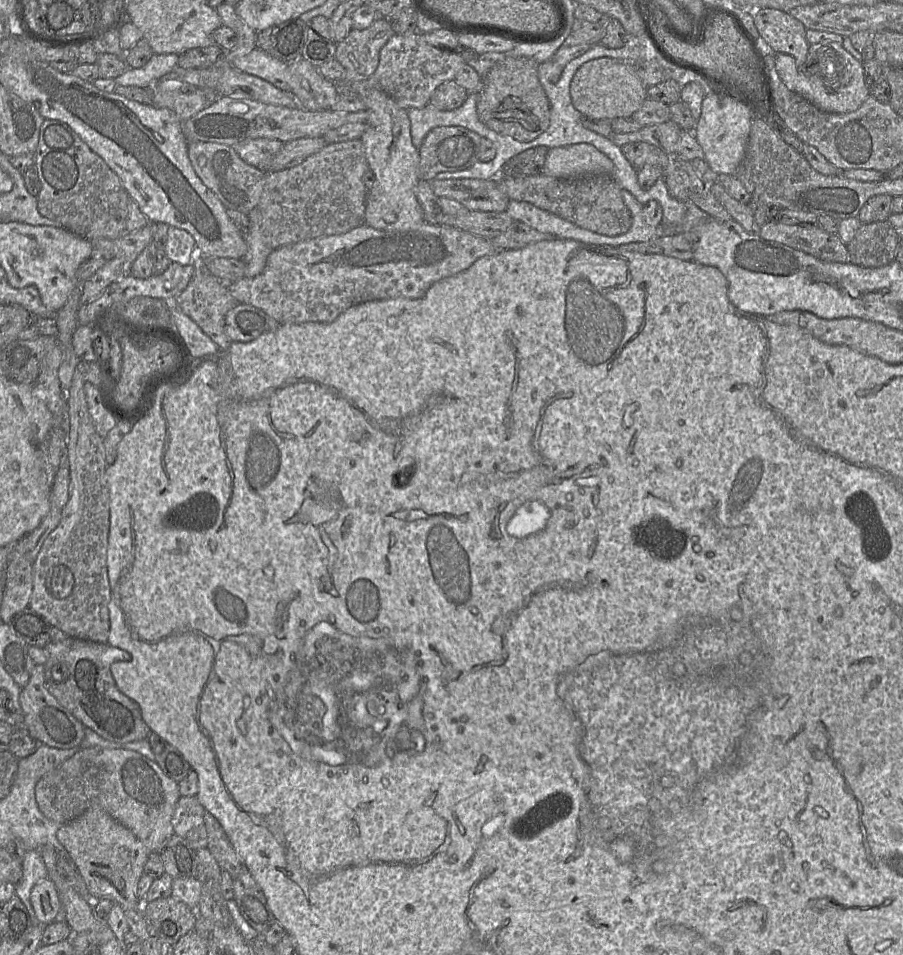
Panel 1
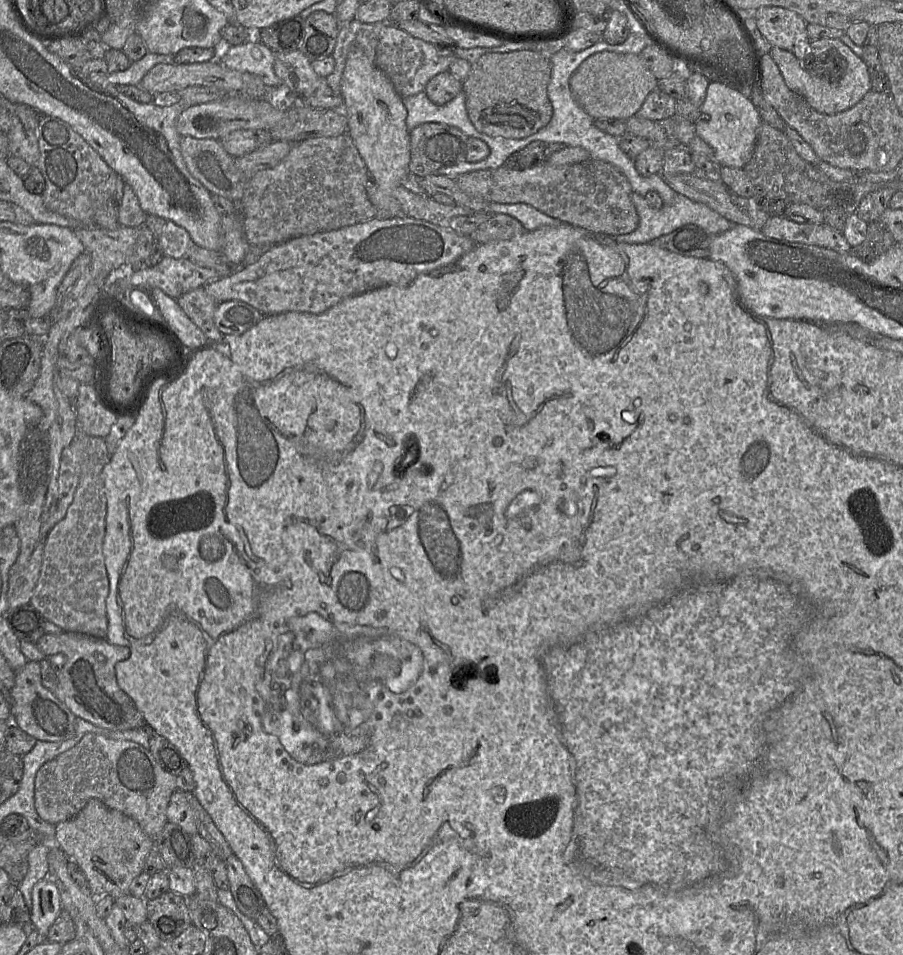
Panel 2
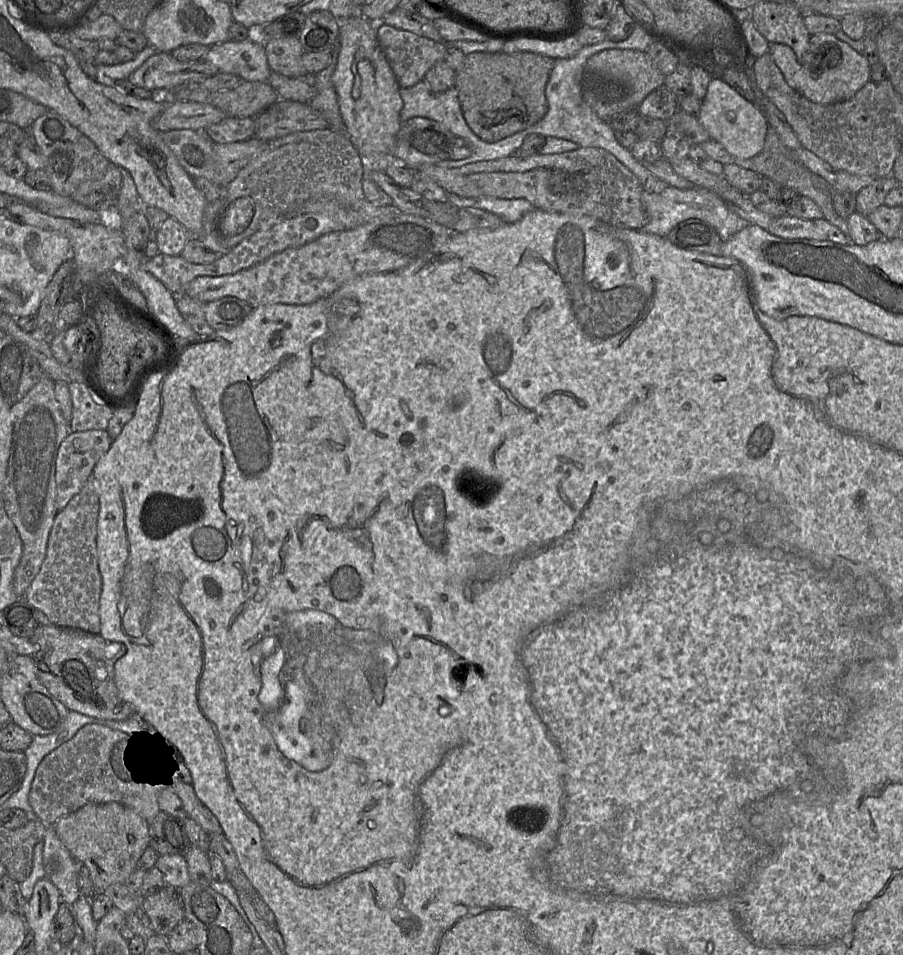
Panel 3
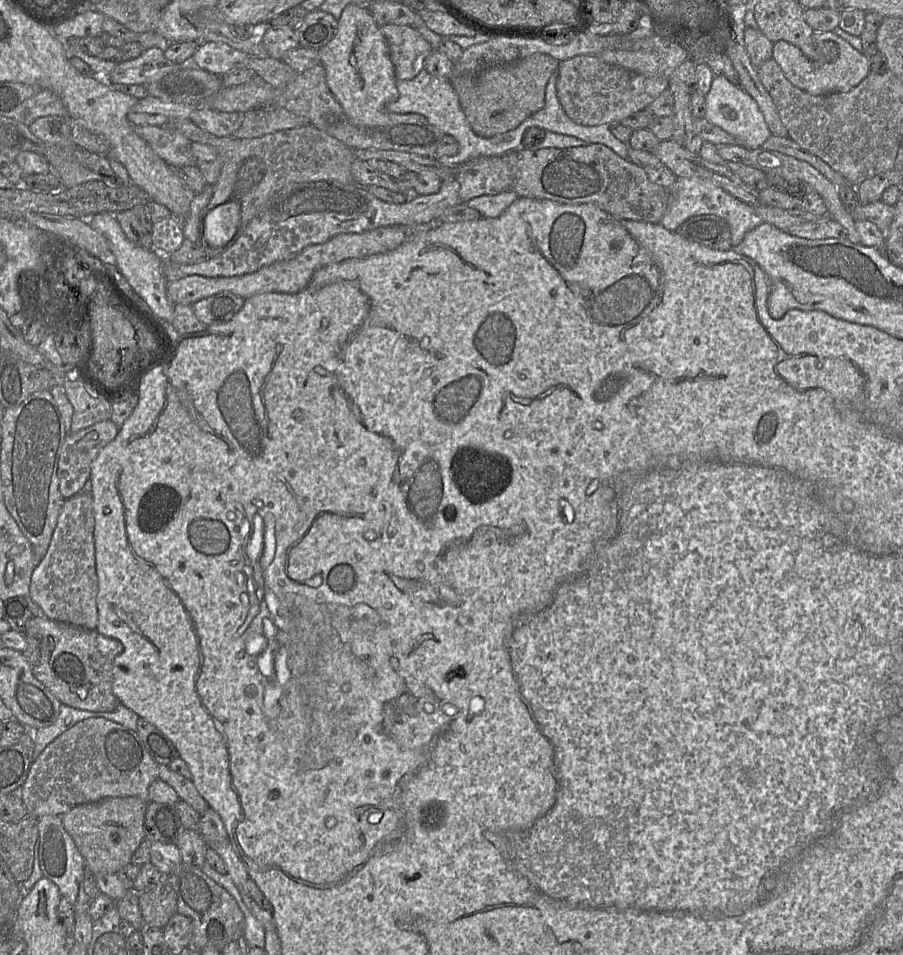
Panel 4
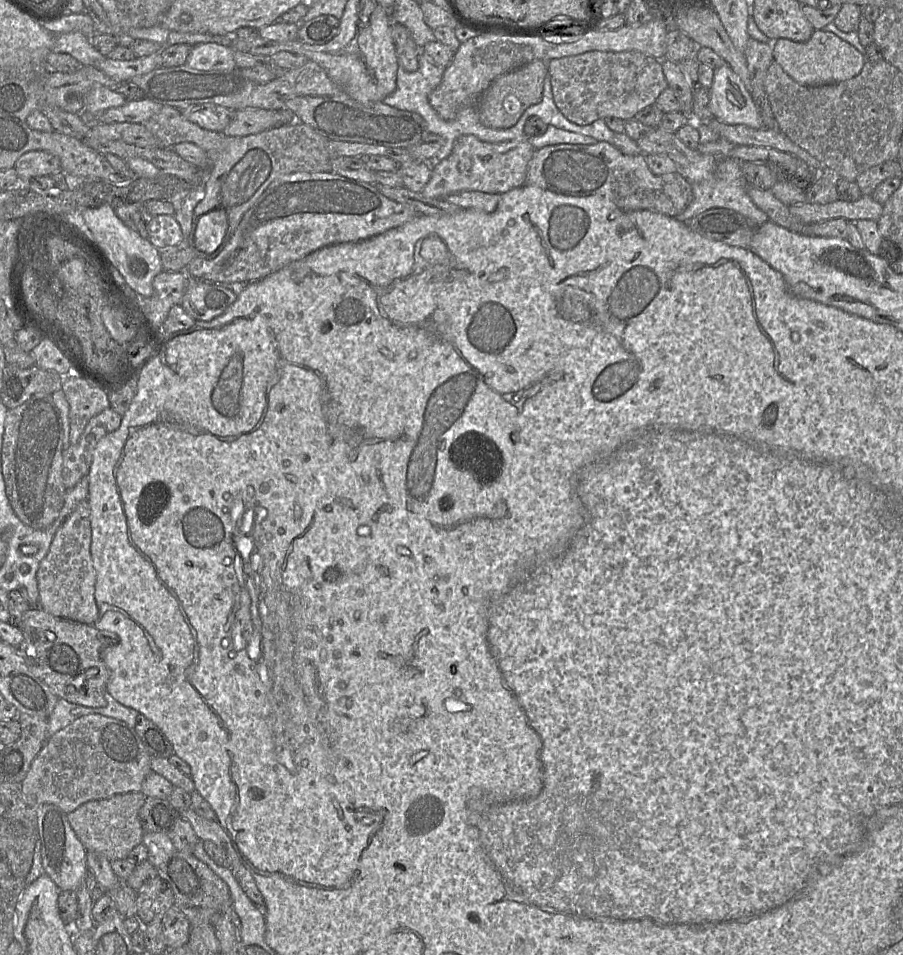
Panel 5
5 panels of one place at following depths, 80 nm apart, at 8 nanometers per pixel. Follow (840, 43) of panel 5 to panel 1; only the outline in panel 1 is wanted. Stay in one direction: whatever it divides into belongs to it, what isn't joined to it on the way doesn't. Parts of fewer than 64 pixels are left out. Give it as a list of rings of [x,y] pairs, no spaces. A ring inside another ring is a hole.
[[[821,41],[809,45],[807,64],[799,67],[793,56],[773,53],[776,70],[789,90],[804,97],[816,108],[827,113],[848,113],[857,110],[870,95],[865,84],[862,62],[840,43]]]

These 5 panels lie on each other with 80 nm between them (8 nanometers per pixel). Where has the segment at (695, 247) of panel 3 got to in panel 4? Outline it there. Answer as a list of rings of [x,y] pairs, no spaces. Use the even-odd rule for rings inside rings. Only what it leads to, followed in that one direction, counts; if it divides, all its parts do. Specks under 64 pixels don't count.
[[[716,215],[692,216],[675,230],[683,238],[714,250],[730,250],[731,232],[727,222]]]

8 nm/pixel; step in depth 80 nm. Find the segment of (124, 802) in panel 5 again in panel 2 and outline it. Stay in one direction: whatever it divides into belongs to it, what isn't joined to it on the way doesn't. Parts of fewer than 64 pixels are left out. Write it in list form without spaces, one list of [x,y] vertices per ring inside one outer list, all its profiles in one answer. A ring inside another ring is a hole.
[[[90,799],[76,816],[56,824],[55,838],[64,853],[83,870],[95,898],[110,895],[114,899],[130,893],[131,883],[144,872],[146,857],[153,849],[153,840],[134,819],[107,807],[98,799]]]

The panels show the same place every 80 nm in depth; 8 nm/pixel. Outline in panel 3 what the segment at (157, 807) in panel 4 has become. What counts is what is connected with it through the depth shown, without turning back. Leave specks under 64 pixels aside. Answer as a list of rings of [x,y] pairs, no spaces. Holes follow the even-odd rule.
[[[163,811],[149,823],[151,847],[158,855],[181,854],[192,846],[186,834],[183,820]]]

